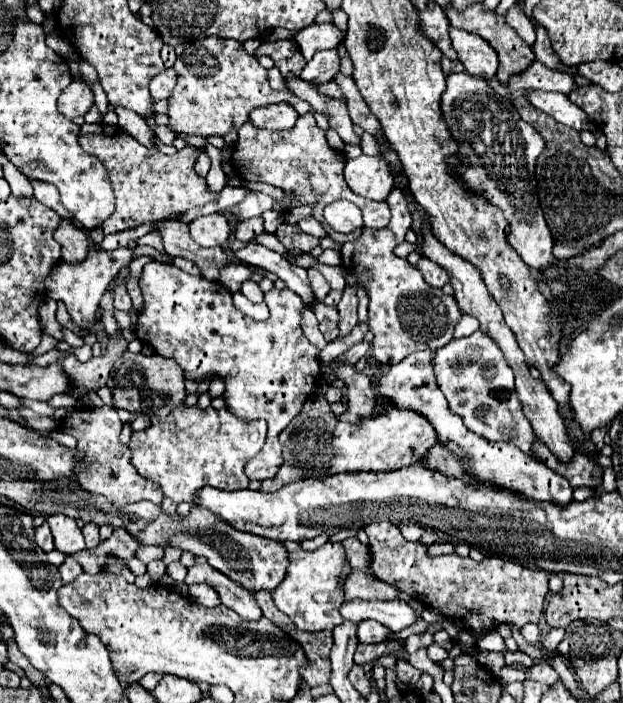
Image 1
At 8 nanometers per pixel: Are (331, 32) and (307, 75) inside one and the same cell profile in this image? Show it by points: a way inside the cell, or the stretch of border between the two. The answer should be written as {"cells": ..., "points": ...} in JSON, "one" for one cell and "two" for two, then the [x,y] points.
{"cells":"two","points":[[307,62],[311,61],[314,58],[314,55],[316,55],[316,53],[328,49],[338,48]]}

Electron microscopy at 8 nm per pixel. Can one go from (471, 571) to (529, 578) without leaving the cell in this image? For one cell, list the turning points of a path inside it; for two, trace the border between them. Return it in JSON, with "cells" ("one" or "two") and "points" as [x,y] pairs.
{"cells":"one","points":[[487,580],[511,583]]}

